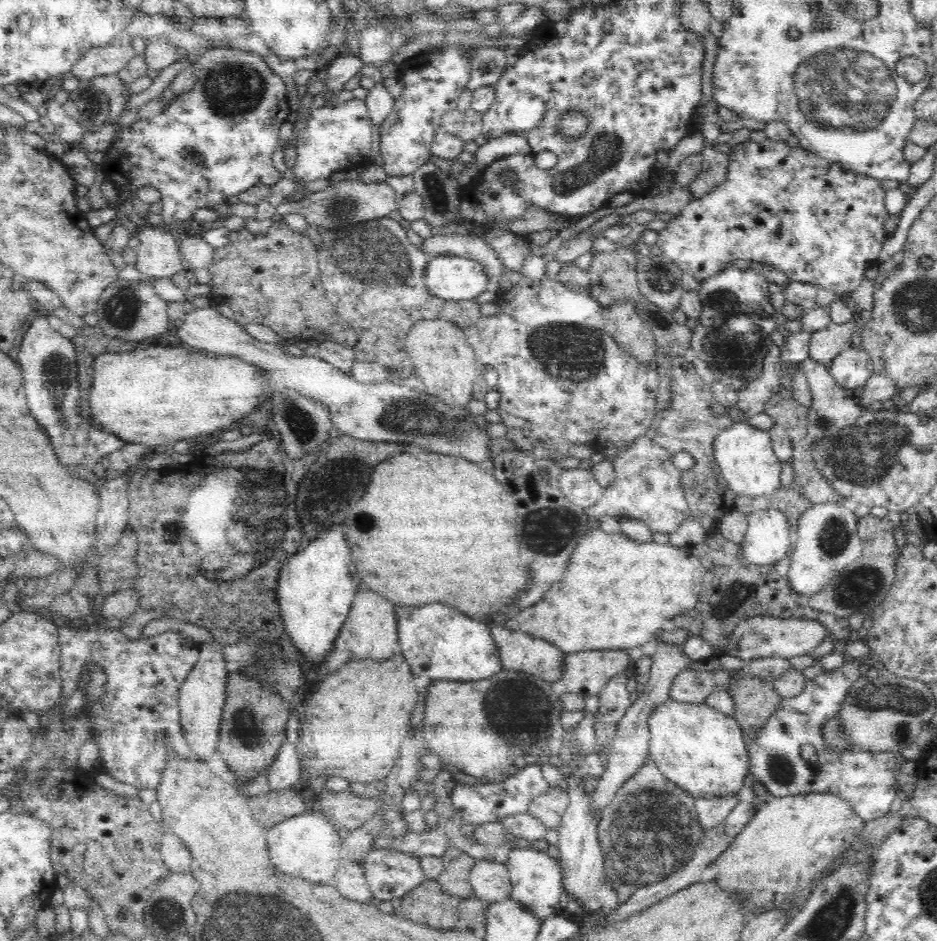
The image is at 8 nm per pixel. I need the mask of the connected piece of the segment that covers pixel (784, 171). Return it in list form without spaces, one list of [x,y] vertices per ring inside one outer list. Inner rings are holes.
[[[768,138],[756,142],[748,139],[733,148],[732,154],[729,155],[726,180],[720,186],[714,188],[713,192],[706,194],[703,198],[694,198],[670,223],[658,225],[659,239],[657,245],[663,250],[663,254],[668,259],[679,265],[683,273],[688,273],[700,281],[720,274],[724,268],[731,265],[731,261],[742,259],[768,264],[782,270],[790,281],[818,285],[832,291],[836,296],[844,294],[844,292],[850,294],[864,280],[865,273],[869,268],[877,264],[877,257],[883,243],[887,240],[885,224],[893,217],[886,211],[884,198],[886,198],[886,192],[882,189],[880,180],[876,178],[840,168],[840,165],[834,161],[829,161],[817,153],[808,152],[808,149],[804,149],[802,146],[790,147],[786,145],[786,142],[774,141]]]

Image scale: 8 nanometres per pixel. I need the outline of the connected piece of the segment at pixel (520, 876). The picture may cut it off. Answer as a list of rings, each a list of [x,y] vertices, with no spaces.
[[[514,845],[508,854],[508,860],[505,863],[511,880],[510,896],[524,905],[538,920],[558,915],[560,908],[560,896],[563,894],[563,879],[558,859],[554,859],[538,849],[521,849]]]

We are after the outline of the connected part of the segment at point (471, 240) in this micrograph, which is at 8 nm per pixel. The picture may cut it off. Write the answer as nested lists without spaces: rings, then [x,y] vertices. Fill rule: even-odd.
[[[434,233],[432,238],[424,241],[421,248],[430,253],[430,257],[439,254],[464,256],[484,265],[484,271],[488,275],[487,291],[491,293],[497,293],[498,282],[502,280],[502,276],[507,270],[502,260],[499,260],[500,255],[484,239],[468,235]]]

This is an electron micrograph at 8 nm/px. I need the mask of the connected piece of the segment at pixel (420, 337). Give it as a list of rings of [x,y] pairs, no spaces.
[[[440,318],[423,320],[413,324],[404,340],[405,350],[416,366],[418,376],[426,384],[426,390],[444,400],[448,406],[466,406],[472,400],[474,382],[481,369],[476,363],[474,349],[468,345],[464,332],[456,323]]]

